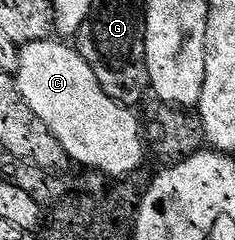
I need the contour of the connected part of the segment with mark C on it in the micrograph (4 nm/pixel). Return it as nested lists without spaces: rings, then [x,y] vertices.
[[[54,37],[21,44],[18,48],[16,80],[20,97],[51,130],[52,136],[56,137],[56,141],[66,151],[67,160],[74,162],[75,159],[80,166],[86,167],[85,169],[115,177],[130,177],[126,175],[132,174],[141,165],[142,131],[138,128],[137,117],[133,115],[135,112],[123,104],[118,104],[105,93],[96,79],[96,73],[74,45]]]

